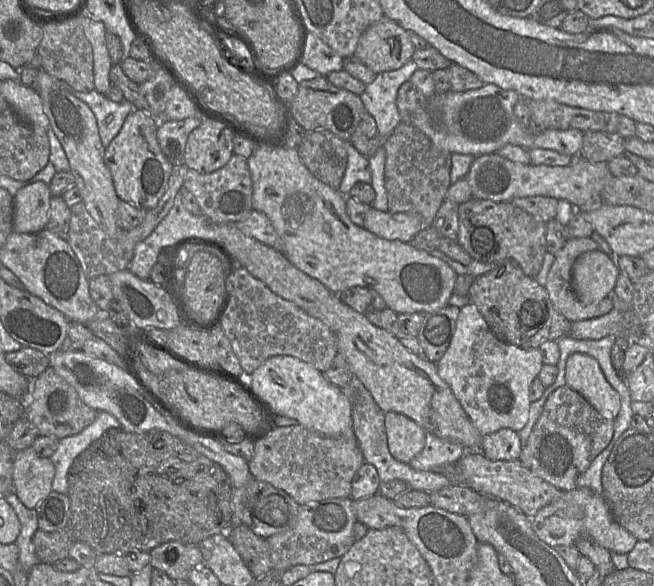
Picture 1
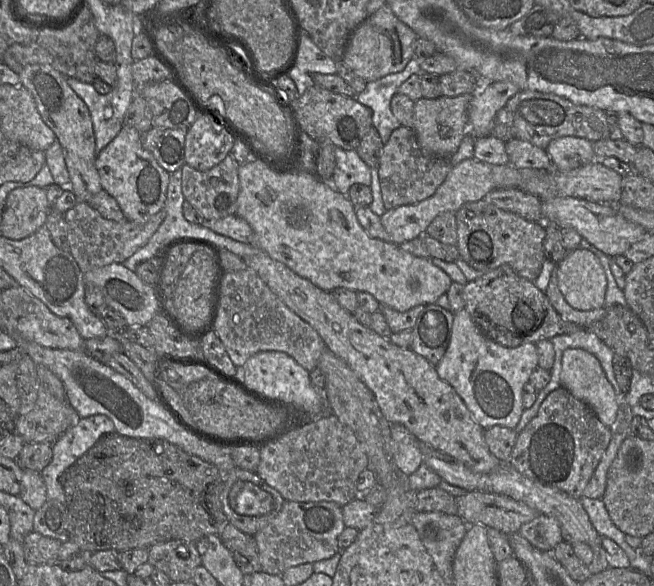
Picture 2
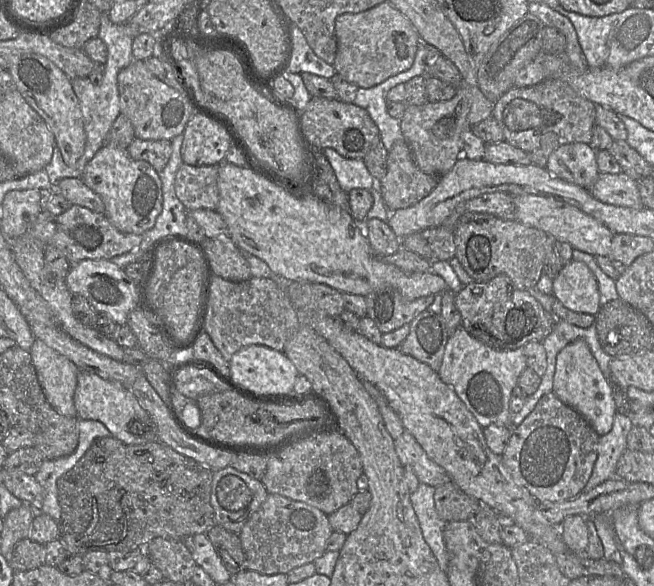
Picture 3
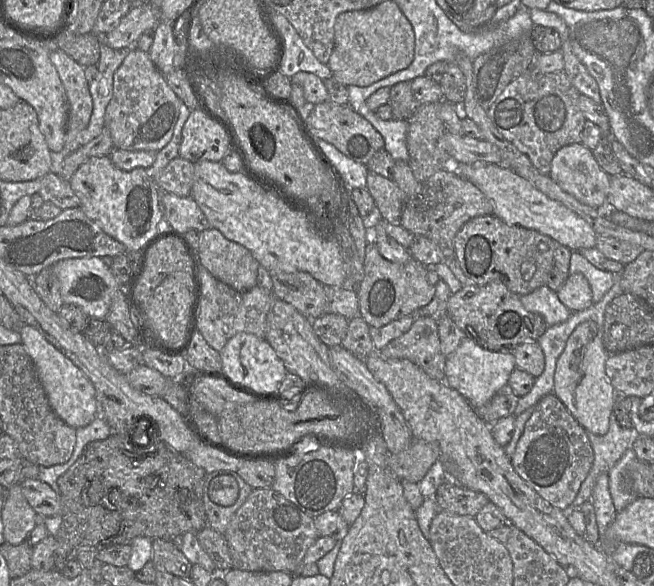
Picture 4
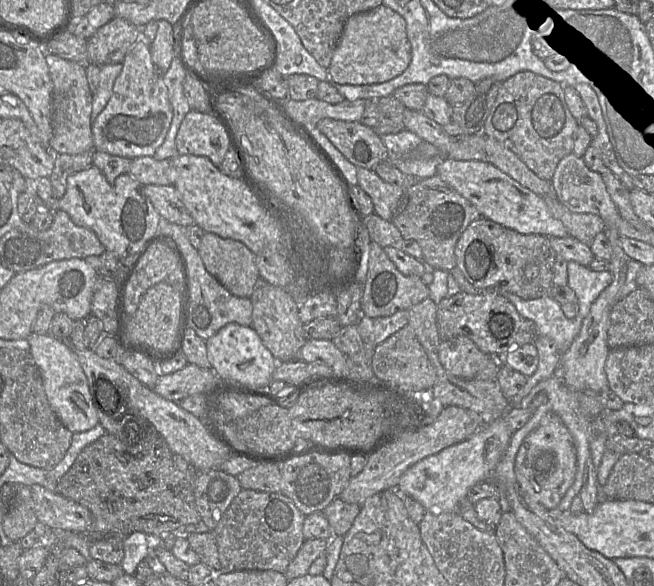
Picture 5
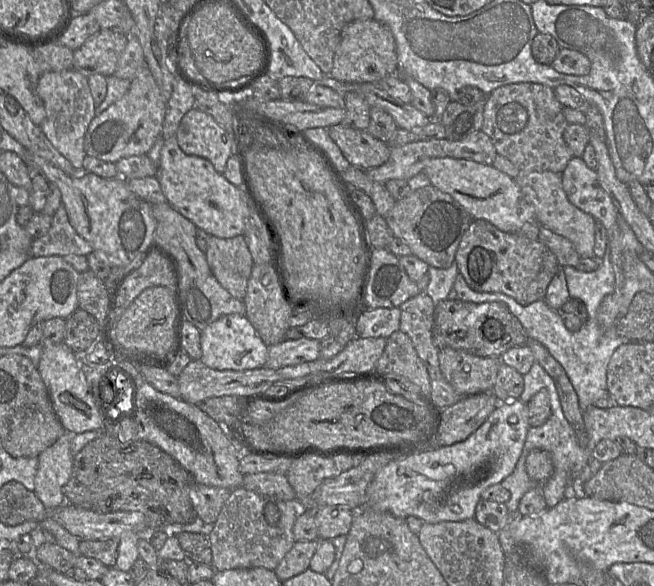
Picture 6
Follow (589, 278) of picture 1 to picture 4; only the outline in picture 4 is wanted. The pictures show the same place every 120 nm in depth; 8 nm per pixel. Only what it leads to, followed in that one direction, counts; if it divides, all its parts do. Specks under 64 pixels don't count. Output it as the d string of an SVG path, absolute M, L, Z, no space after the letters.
M580 273L569 274L556 294L571 313L585 310L593 304L590 285Z

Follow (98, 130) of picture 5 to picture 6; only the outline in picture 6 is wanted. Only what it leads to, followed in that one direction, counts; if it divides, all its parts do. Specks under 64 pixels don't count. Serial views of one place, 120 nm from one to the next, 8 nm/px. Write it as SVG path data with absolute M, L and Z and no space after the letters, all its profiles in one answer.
M148 67L130 81L128 91L91 120L84 136L87 156L116 163L129 156L146 155L161 133L166 105Z

